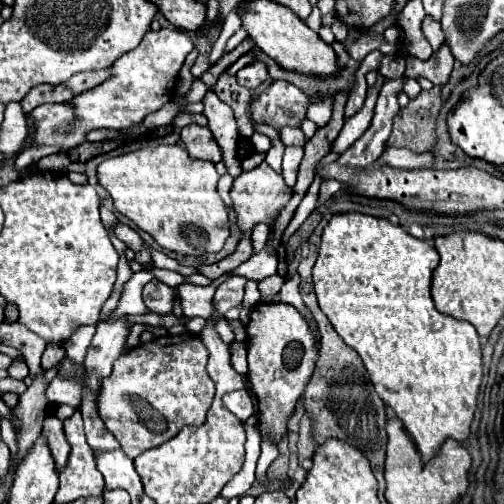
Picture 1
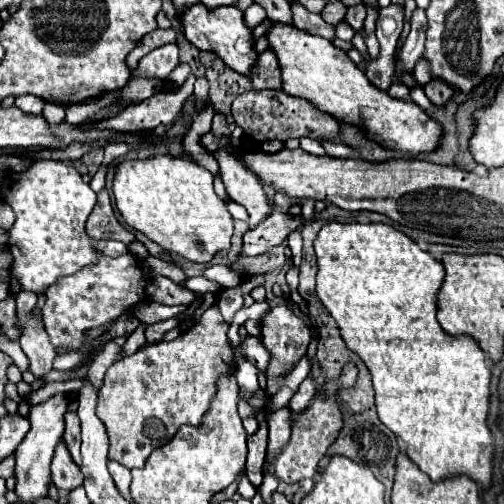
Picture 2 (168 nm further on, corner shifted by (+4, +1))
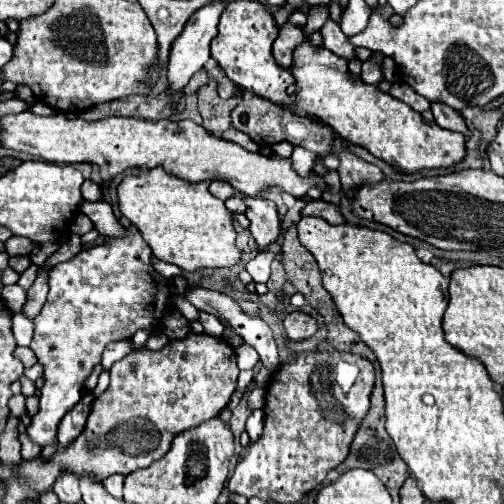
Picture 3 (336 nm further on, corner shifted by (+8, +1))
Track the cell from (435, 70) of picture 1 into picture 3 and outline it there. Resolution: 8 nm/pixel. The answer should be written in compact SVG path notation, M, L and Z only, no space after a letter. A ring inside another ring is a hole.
M432 104L432 114L434 114L434 120L438 126L450 128L450 130L460 132L468 138L470 128L466 126L466 120L456 110L452 110L450 106L444 106L444 104Z

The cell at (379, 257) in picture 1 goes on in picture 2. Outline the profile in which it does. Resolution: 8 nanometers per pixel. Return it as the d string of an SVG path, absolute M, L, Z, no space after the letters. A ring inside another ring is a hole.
M330 222L330 224L326 224L318 232L318 238L314 240L314 250L316 250L316 258L318 258L316 296L320 298L320 302L326 306L326 310L336 320L344 344L352 352L356 352L360 356L360 360L366 364L366 368L370 370L372 382L374 382L374 390L376 390L378 418L404 442L406 454L432 480L440 480L440 478L450 476L450 474L468 474L478 484L488 486L490 484L490 476L492 476L492 462L490 460L492 460L492 452L494 452L492 436L490 436L490 430L486 426L488 398L490 398L490 390L488 390L490 368L486 366L484 352L480 350L480 346L476 344L476 340L472 340L470 336L464 336L464 334L462 336L452 336L452 334L444 332L442 326L436 320L436 290L440 290L442 280L444 280L444 266L442 266L442 262L436 260L436 258L432 258L432 254L426 252L426 250L422 250L422 248L418 248L418 244L412 238L408 238L406 234L394 230L388 224L360 224L360 222L342 224L342 222Z

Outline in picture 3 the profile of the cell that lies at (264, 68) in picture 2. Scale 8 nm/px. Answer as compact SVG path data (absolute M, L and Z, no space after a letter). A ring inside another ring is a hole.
M286 22L280 28L280 34L274 42L274 58L280 66L290 68L292 66L292 52L296 50L296 46L300 46L304 42L304 32L300 26Z

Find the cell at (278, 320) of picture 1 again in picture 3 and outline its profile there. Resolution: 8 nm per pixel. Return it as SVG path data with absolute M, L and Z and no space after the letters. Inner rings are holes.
M298 310L298 312L290 312L284 318L284 328L288 332L288 338L304 340L304 338L312 336L318 330L318 322L310 314L304 314L304 312Z

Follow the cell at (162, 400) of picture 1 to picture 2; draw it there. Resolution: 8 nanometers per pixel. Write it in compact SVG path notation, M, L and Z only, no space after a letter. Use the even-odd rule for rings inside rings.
M212 304L202 318L190 330L182 332L172 342L156 342L142 346L136 354L124 356L122 360L114 362L102 382L98 394L98 408L96 414L104 422L108 438L110 438L110 458L124 464L126 468L140 468L144 466L146 458L156 446L164 446L182 424L198 426L202 422L204 412L208 410L210 400L216 394L216 378L220 372L234 372L232 348L226 338L228 324L224 322L218 304Z

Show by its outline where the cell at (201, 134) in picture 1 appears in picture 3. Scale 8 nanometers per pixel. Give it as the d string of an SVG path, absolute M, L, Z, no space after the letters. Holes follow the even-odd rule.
M214 180L214 182L210 182L210 192L212 192L216 198L220 198L220 200L228 200L228 198L234 196L236 190L234 190L230 184L226 184L226 182Z

